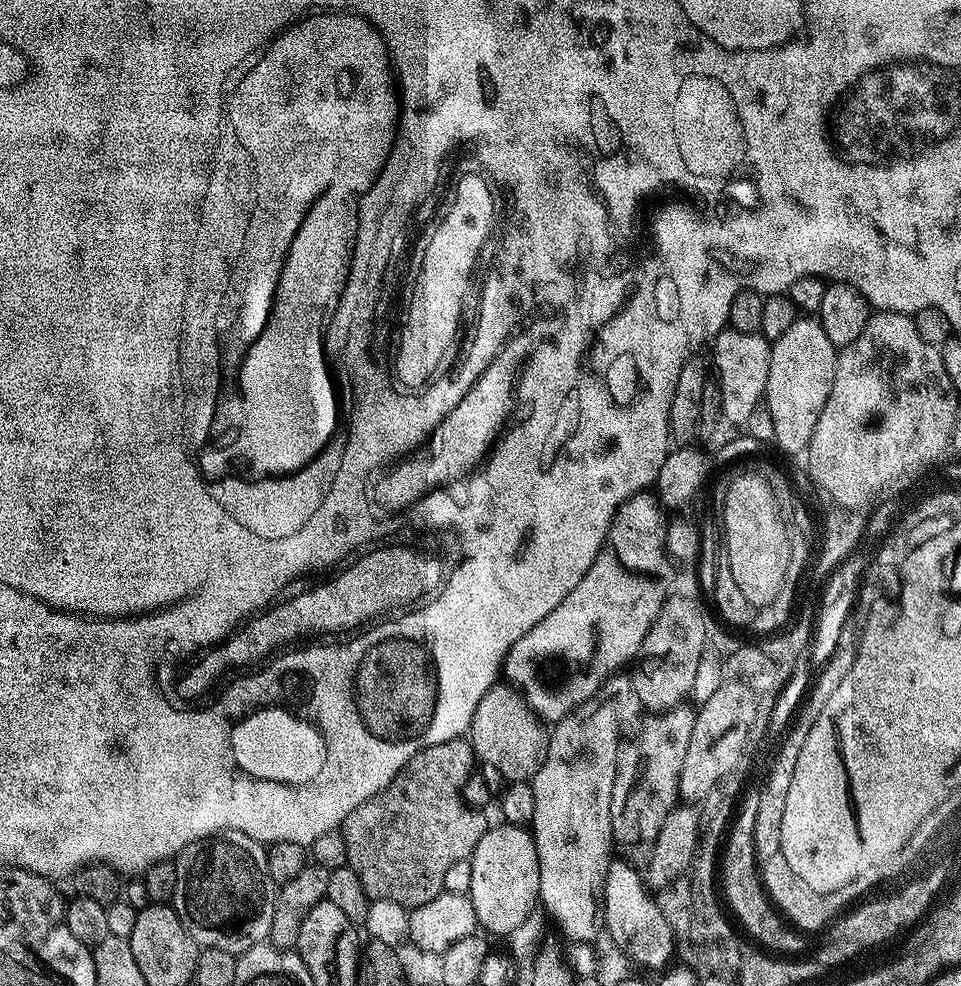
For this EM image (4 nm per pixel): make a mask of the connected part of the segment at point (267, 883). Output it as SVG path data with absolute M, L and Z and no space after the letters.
M229 831L196 840L175 857L178 886L170 903L200 948L239 954L267 941L278 891L266 866L267 857L259 840Z

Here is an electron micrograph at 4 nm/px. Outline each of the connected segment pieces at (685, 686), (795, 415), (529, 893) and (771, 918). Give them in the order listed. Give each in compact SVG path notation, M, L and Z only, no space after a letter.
M687 594L669 595L664 601L658 618L650 626L642 646L631 665L630 679L632 694L637 701L641 700L648 710L667 710L681 703L684 695L688 696L695 686L695 675L700 660L701 628L703 618Z
M797 318L790 330L786 330L782 338L771 341L771 345L770 374L766 378L763 403L770 410L770 418L776 420L775 447L796 458L807 449L814 426L818 426L818 414L822 414L822 406L826 406L826 398L830 398L838 349L826 338L826 330L822 330L816 318Z
M500 822L497 828L496 825L489 827L488 832L482 834L482 842L478 842L470 859L472 869L467 895L472 899L477 925L493 937L508 938L526 922L540 899L538 850L532 833L519 824Z
M744 802L739 805L739 809L743 813L743 819L736 825L735 836L730 842L729 850L726 851L728 895L732 897L732 903L736 905L740 916L744 917L744 923L748 924L756 936L780 948L795 948L800 945L798 931L793 930L781 919L777 909L770 903L765 885L761 883L760 869L756 860L755 834L752 827L754 806L751 802Z

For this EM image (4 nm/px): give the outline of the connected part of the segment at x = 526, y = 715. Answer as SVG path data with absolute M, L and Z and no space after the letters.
M497 682L478 702L470 729L472 748L484 764L500 770L505 781L527 780L540 768L548 753L546 728L523 693L507 682Z

